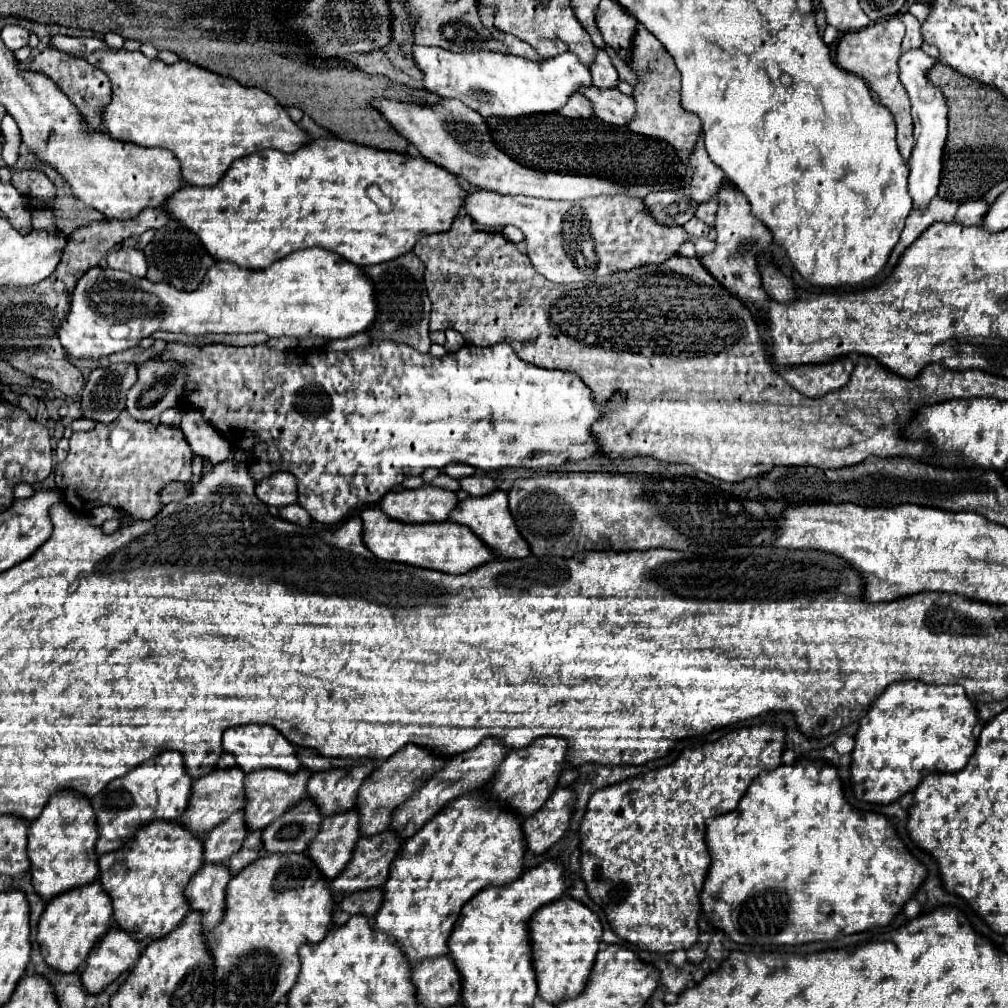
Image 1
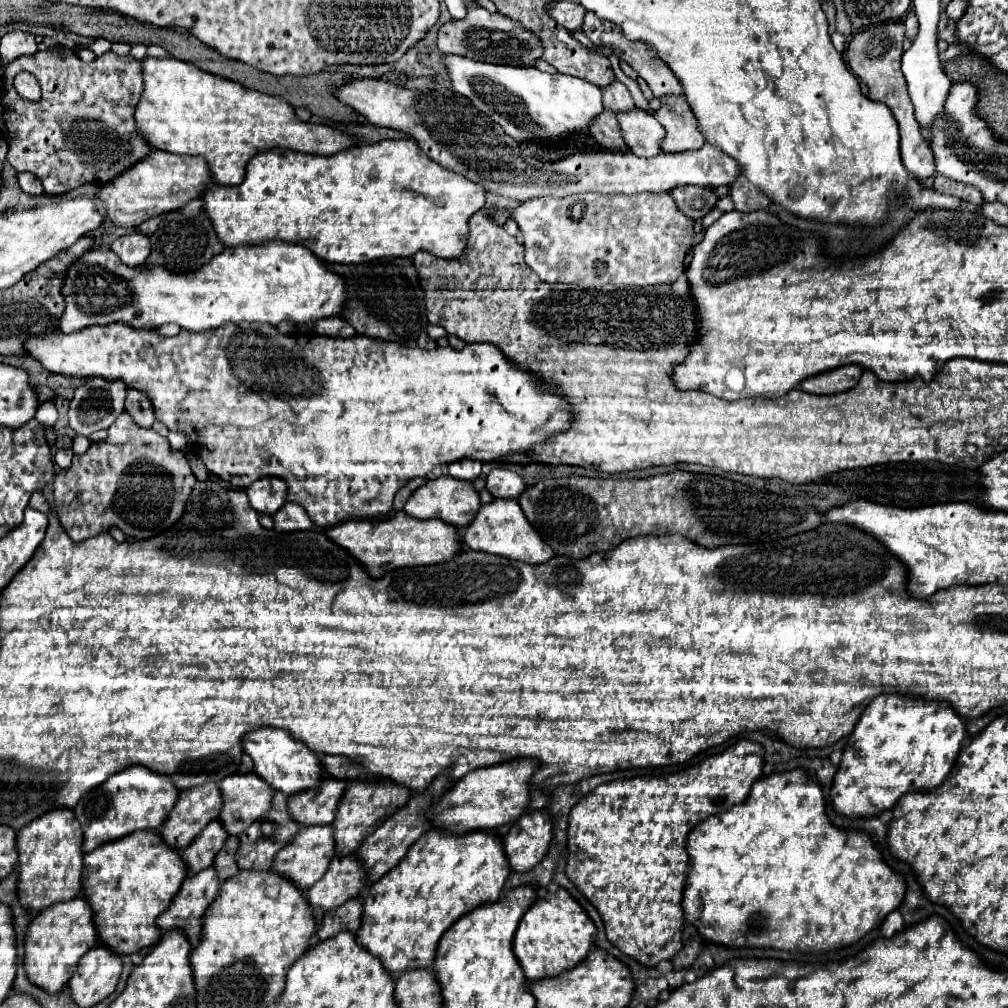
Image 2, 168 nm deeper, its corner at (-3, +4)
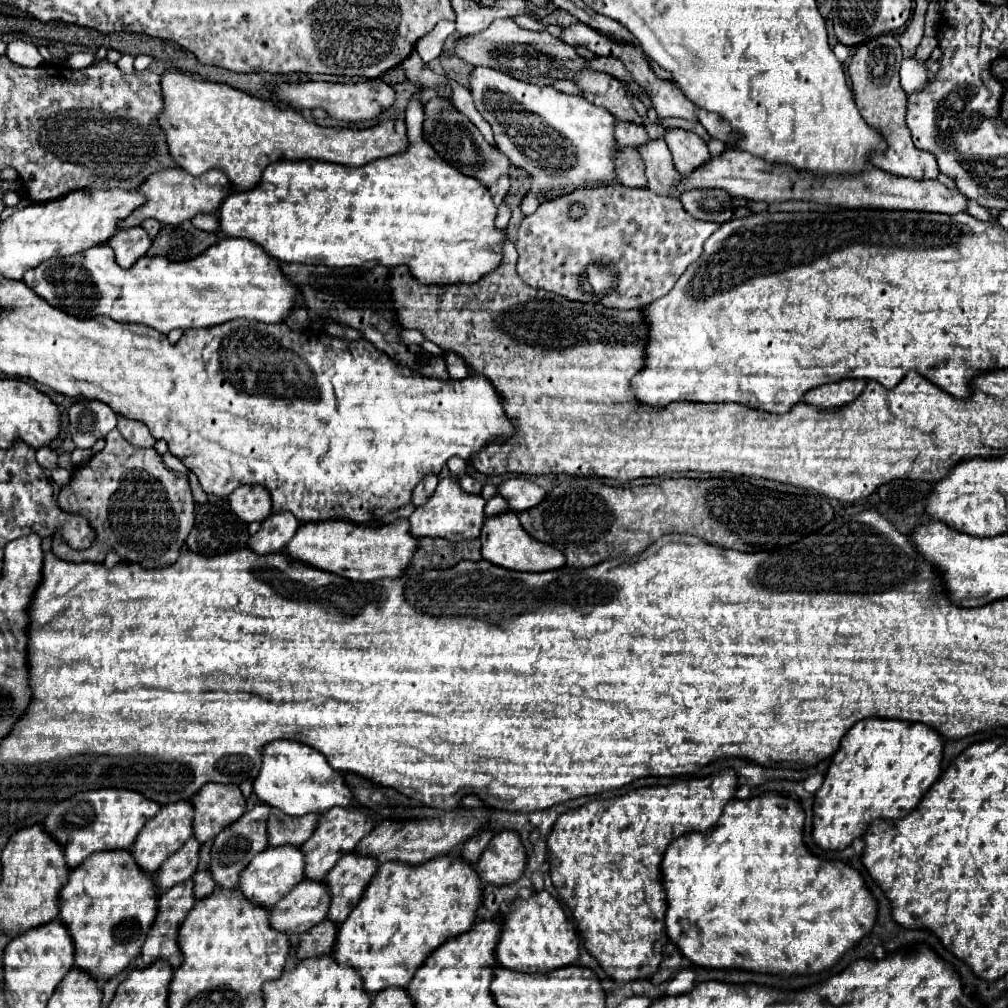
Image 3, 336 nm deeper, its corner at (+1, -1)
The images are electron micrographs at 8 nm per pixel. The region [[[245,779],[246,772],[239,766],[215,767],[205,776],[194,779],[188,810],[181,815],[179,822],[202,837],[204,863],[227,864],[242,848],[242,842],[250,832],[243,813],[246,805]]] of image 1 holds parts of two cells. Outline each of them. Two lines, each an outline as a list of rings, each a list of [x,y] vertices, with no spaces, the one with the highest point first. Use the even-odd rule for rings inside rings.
[[[239,766],[215,767],[205,776],[194,779],[188,810],[181,815],[179,822],[195,834],[202,836],[209,834],[231,814],[236,814],[238,811],[243,812],[246,805],[245,779],[246,772]]]
[[[242,811],[231,814],[209,834],[202,835],[204,863],[228,863],[233,854],[242,848],[242,842],[249,834],[245,814]]]

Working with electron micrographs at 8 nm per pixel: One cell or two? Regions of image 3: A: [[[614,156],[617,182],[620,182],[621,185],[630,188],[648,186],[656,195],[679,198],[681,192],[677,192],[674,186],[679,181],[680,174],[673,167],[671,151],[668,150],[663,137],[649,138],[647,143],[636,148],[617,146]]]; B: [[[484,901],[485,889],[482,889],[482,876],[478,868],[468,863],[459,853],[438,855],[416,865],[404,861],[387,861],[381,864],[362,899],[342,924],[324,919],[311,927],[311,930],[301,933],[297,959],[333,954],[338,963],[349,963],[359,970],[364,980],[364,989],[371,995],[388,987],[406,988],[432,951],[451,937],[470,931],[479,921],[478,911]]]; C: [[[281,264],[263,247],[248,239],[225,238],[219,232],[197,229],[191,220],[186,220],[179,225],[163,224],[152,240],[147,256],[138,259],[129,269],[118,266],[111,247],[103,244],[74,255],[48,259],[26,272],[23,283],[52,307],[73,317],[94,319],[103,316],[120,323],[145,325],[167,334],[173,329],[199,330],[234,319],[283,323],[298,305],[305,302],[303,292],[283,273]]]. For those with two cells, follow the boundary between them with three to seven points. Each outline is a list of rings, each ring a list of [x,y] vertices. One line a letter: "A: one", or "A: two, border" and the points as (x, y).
A: two, border (635, 148), (634, 150), (644, 165), (644, 177), (647, 185)
B: two, border (339, 924), (336, 939), (333, 953)
C: two, border (222, 237), (197, 257), (187, 260), (168, 261), (160, 255), (147, 256)

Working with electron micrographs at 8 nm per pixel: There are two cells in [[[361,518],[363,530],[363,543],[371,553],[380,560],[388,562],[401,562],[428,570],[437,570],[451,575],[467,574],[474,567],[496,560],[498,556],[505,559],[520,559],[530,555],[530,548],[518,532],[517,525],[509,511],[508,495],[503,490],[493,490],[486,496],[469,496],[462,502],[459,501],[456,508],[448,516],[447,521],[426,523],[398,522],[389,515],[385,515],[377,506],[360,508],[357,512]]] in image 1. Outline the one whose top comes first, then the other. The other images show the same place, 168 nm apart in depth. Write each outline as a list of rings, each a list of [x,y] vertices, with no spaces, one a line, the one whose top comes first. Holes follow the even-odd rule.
[[[493,490],[486,496],[469,496],[459,501],[448,519],[467,526],[473,533],[487,544],[493,552],[505,559],[520,559],[530,555],[530,548],[518,532],[517,525],[509,511],[508,495],[503,490]]]
[[[377,506],[360,508],[357,514],[363,525],[363,543],[380,560],[460,575],[492,562],[499,556],[467,526],[449,519],[443,522],[403,523],[389,518]]]

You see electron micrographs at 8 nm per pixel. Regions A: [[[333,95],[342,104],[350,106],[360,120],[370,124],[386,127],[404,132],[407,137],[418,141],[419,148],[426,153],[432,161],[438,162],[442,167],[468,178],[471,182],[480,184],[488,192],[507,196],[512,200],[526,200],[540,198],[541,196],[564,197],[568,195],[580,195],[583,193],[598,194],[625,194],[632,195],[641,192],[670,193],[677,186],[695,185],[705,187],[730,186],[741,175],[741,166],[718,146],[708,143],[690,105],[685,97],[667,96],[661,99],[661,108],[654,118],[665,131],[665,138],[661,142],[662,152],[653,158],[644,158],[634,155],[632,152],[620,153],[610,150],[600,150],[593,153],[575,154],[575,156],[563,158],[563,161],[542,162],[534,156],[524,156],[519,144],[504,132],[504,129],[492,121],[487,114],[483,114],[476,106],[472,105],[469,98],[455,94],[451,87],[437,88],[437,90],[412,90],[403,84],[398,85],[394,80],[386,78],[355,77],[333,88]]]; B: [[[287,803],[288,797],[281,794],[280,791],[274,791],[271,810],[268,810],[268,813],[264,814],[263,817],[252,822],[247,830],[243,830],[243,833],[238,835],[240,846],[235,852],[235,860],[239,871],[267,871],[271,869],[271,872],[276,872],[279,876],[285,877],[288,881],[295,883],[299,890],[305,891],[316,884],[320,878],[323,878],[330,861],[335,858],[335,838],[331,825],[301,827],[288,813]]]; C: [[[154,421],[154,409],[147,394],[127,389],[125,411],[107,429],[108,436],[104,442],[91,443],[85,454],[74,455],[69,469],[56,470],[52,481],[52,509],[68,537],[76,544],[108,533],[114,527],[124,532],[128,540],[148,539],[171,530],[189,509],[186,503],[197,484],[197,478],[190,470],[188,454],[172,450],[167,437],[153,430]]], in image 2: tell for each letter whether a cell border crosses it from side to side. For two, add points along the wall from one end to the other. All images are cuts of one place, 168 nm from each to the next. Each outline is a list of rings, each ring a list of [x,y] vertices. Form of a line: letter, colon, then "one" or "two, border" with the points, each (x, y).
A: two, border (706, 140), (697, 149), (676, 153), (662, 151)
B: two, border (301, 827), (291, 840), (275, 855), (271, 868)
C: two, border (124, 411), (140, 427), (151, 428)

